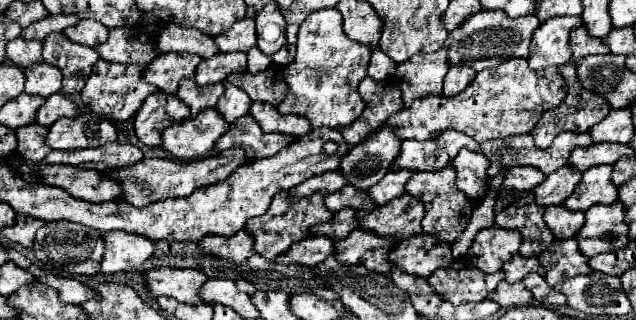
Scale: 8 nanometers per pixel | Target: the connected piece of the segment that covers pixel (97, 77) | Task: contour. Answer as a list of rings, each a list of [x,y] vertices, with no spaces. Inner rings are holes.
[[[99,59],[81,91],[81,99],[83,103],[99,115],[105,115],[111,121],[127,121],[129,117],[135,115],[135,111],[141,107],[143,99],[151,93],[157,91],[155,85],[139,79],[143,67],[135,67],[135,65],[121,65],[121,63],[107,63],[103,59]]]

